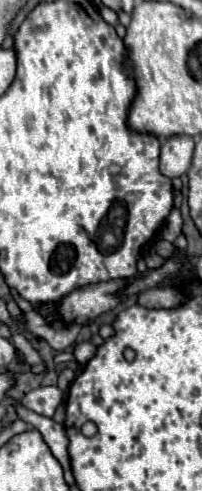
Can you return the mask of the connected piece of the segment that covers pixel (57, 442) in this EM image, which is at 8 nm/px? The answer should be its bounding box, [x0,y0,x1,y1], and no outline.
[17,407,71,469]

